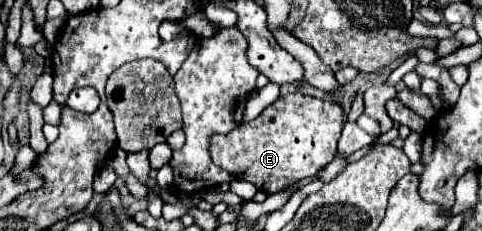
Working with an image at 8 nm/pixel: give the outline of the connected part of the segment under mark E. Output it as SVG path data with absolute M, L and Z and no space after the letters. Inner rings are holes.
M288 93L268 105L254 121L240 123L226 135L210 141L212 161L236 179L250 181L258 191L274 195L296 181L316 175L336 157L340 131L344 127L344 109L330 99L318 99L306 93Z

